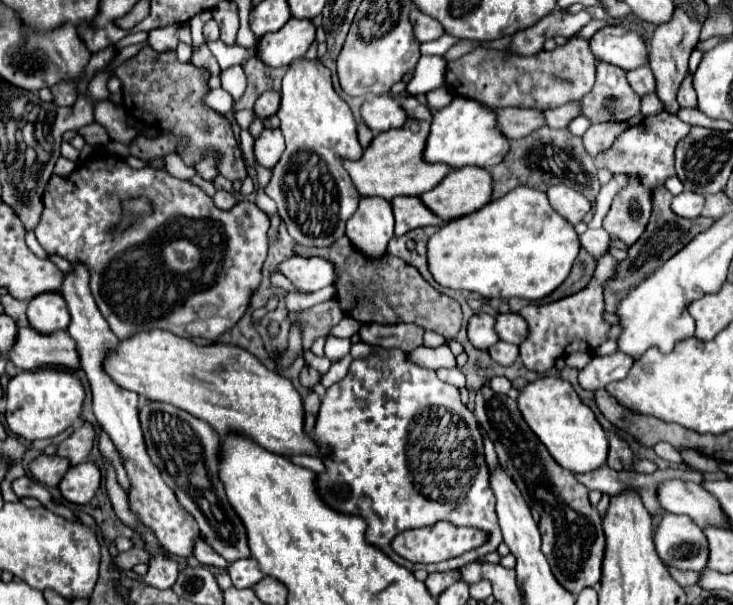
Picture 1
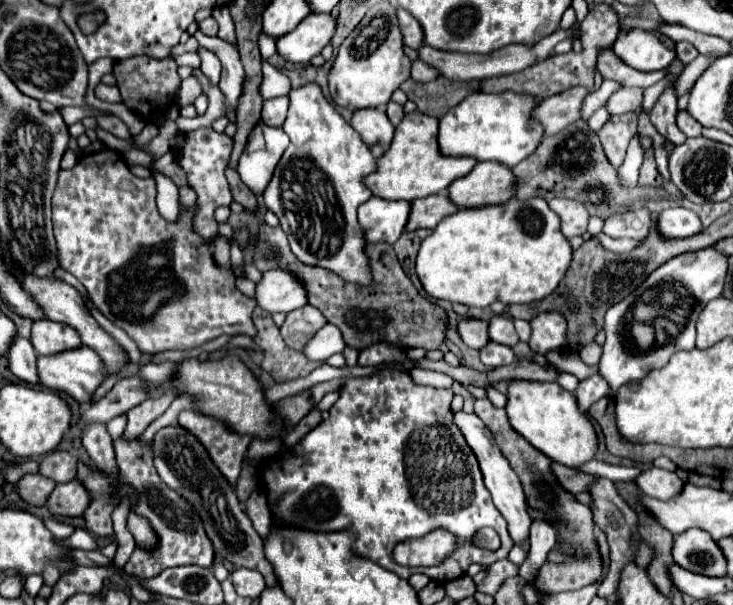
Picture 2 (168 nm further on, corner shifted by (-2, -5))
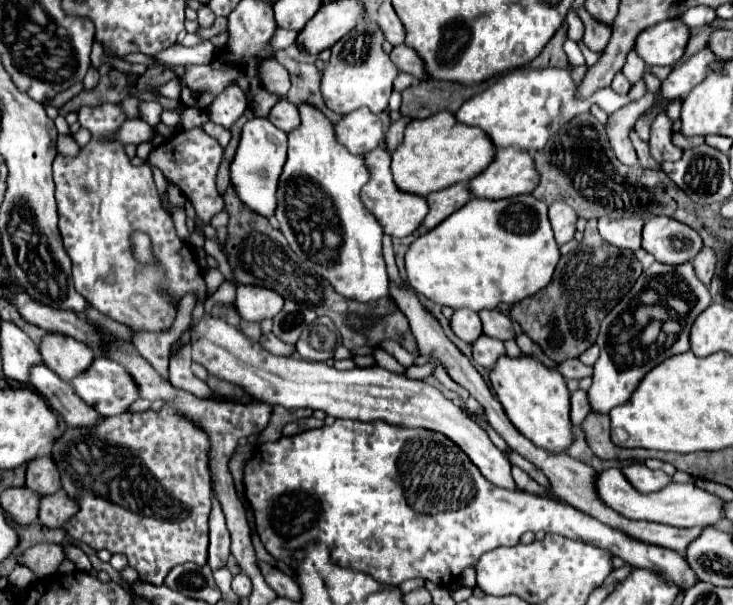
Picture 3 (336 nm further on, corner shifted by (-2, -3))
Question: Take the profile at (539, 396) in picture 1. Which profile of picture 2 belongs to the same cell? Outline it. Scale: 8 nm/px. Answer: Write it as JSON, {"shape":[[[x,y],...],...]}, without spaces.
{"shape":[[[510,380],[508,384],[506,414],[516,432],[528,440],[536,450],[568,468],[576,468],[596,454],[596,432],[592,422],[578,410],[572,392],[564,390],[558,382],[530,382]]]}

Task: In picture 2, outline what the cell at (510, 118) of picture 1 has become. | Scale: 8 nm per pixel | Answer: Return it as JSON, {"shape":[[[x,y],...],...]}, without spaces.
{"shape":[[[572,86],[566,92],[554,94],[536,108],[534,120],[544,126],[546,136],[552,136],[580,118],[580,106],[588,94],[590,90],[584,86]]]}

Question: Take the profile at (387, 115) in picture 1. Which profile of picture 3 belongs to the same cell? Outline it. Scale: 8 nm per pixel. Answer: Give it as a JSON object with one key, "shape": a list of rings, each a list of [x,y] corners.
{"shape":[[[354,110],[336,124],[338,142],[352,154],[364,154],[384,142],[384,124],[370,110]]]}

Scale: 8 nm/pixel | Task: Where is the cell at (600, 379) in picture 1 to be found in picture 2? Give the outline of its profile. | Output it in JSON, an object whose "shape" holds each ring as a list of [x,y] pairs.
{"shape":[[[594,374],[594,376],[590,376],[590,378],[586,378],[586,380],[580,382],[580,386],[574,392],[574,396],[576,396],[576,402],[578,402],[580,412],[586,414],[588,408],[594,402],[598,402],[604,396],[608,396],[608,386],[604,384],[604,380],[600,380],[598,374]]]}

